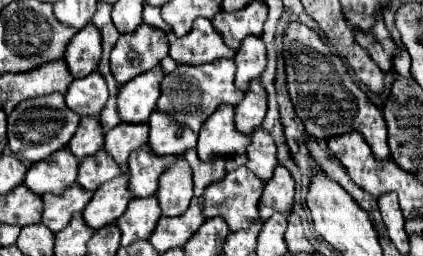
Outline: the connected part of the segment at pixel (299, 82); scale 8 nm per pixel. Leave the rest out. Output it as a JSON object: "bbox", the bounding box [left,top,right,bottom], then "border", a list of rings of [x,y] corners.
{"bbox":[283,22,389,158],"border":[[[291,22],[283,34],[283,60],[287,76],[287,92],[295,114],[303,120],[305,130],[317,140],[339,136],[345,132],[361,132],[377,158],[389,158],[387,124],[383,112],[359,90],[341,56],[333,54],[325,40],[301,22]]]}

